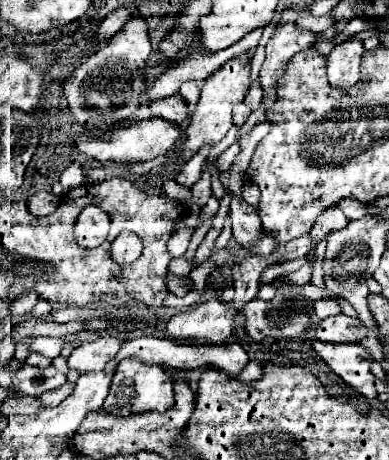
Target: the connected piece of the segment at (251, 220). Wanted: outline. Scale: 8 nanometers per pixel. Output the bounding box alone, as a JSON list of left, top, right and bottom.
[231,196,279,256]

